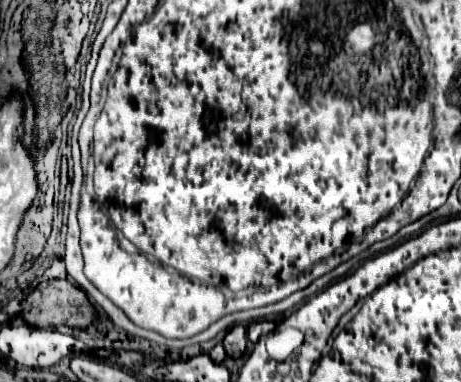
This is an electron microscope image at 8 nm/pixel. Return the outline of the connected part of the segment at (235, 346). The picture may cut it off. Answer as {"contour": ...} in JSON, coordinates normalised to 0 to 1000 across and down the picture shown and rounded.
{"contour":[[[505,853],[484,885],[484,911],[501,937],[518,937],[536,911],[536,864],[531,853]]]}

